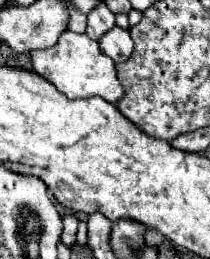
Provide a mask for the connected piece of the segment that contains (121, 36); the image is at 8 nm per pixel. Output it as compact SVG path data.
M120 27L110 29L100 39L100 51L106 53L108 57L112 57L116 63L126 61L132 55L132 49L134 49L134 41L132 41L130 33L126 29L120 29Z

